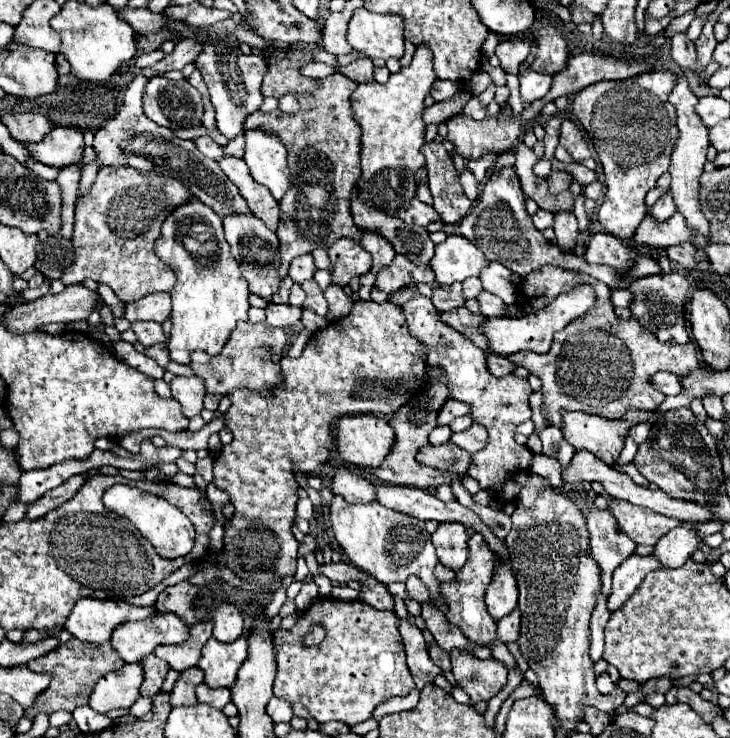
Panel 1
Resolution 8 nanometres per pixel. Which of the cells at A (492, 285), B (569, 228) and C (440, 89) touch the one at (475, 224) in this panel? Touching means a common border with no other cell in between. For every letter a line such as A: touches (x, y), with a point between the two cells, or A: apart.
A: touches (503, 265)
B: touches (562, 248)
C: apart

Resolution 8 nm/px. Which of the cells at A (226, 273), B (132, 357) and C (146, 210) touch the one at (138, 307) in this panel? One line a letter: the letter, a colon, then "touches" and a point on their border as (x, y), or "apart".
A: touches (171, 303)
B: apart
C: touches (146, 295)

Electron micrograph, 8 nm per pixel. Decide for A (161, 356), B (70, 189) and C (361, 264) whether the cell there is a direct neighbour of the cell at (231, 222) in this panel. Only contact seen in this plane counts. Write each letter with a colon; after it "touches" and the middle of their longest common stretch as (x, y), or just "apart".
A: apart
B: apart
C: apart

